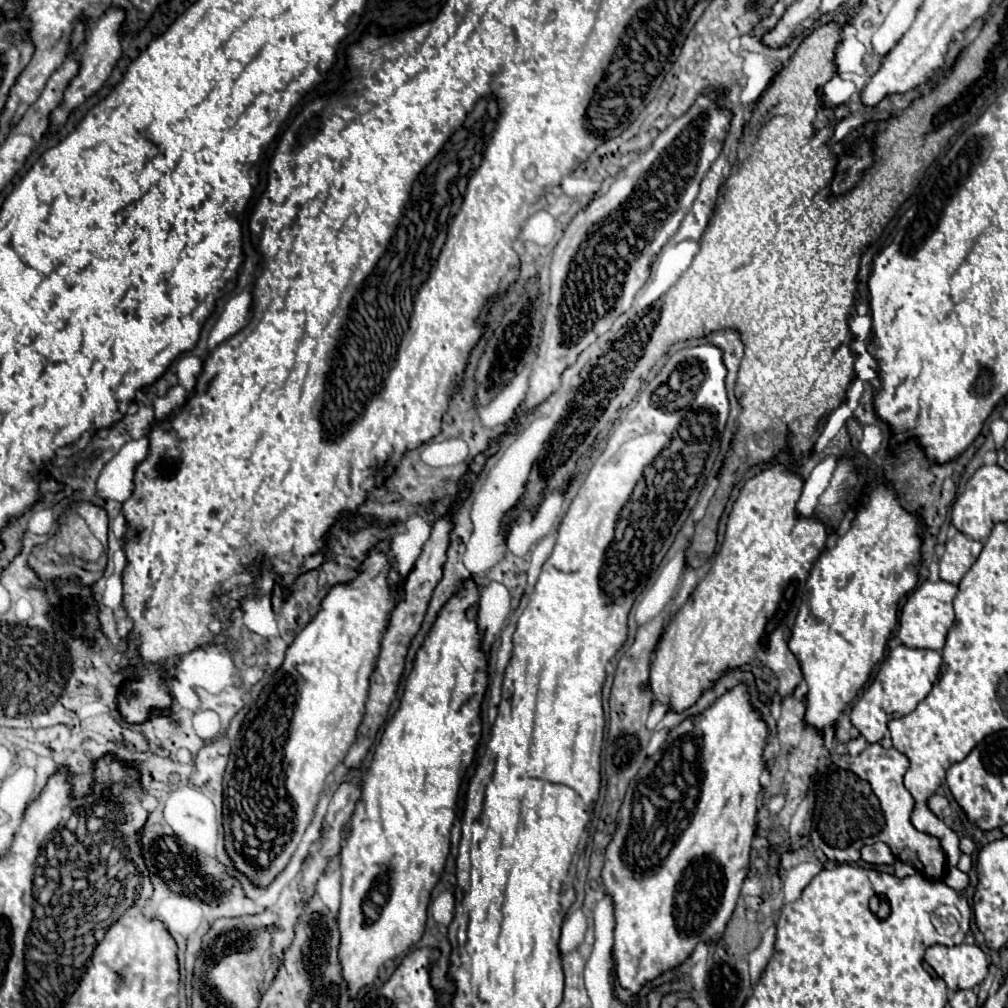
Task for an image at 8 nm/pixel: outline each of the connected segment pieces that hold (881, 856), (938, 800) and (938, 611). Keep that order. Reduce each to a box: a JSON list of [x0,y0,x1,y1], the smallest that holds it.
[[862,842,894,864],[928,793,951,819],[898,580,958,650]]

